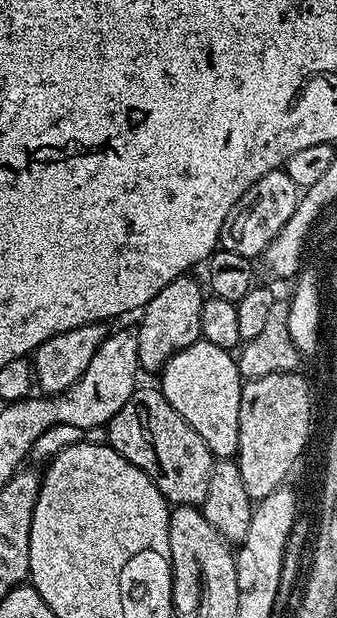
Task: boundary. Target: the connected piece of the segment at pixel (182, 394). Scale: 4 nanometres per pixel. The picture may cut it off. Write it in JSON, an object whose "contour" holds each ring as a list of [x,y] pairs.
{"contour":[[[198,340],[190,347],[186,347],[170,358],[159,374],[158,388],[164,398],[202,435],[206,447],[210,447],[213,458],[232,459],[238,451],[238,407],[242,403],[242,378],[237,358],[229,350],[222,347],[214,347],[214,343],[206,340]]]}

